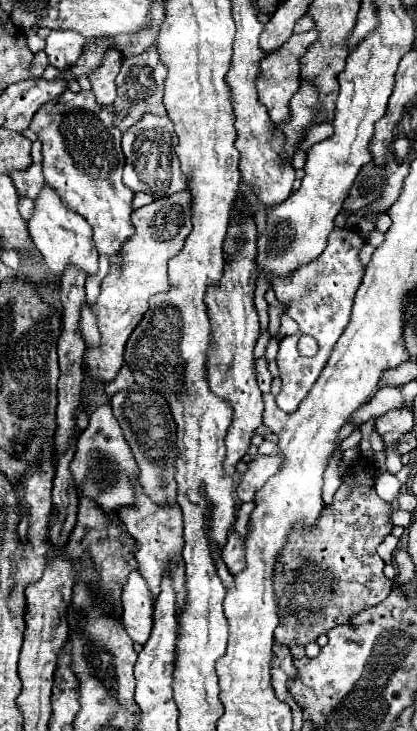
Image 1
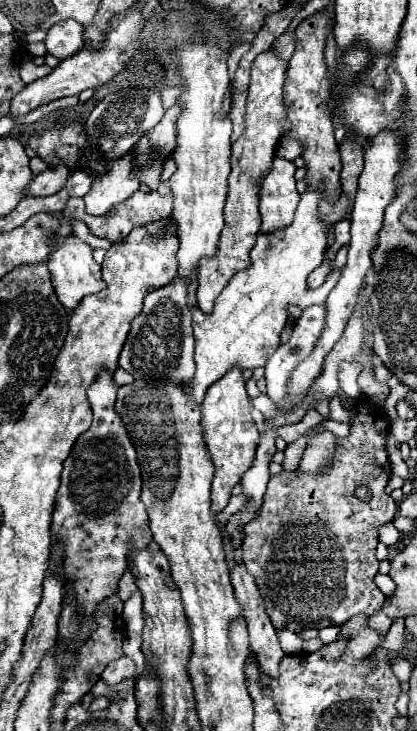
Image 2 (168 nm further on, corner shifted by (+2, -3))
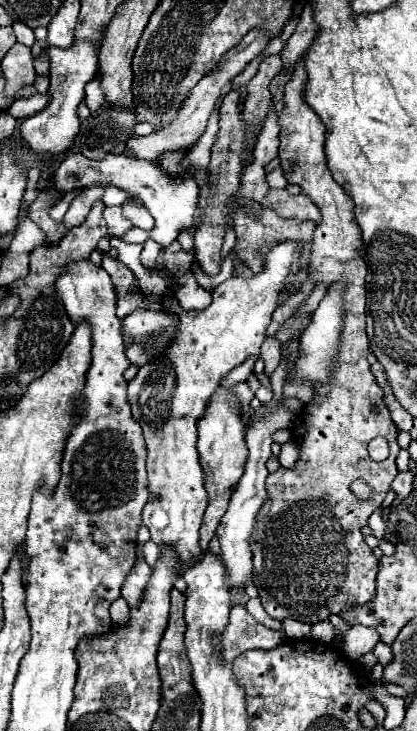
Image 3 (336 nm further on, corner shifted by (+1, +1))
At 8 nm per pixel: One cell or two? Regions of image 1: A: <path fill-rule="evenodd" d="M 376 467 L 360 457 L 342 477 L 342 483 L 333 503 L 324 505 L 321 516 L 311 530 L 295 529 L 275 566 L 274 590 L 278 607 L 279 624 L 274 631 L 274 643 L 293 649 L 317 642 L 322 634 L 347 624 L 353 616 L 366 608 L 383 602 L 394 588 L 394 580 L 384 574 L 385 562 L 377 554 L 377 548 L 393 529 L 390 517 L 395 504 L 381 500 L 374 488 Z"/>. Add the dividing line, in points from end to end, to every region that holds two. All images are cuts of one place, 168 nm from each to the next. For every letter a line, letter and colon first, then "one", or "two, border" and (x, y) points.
A: one

